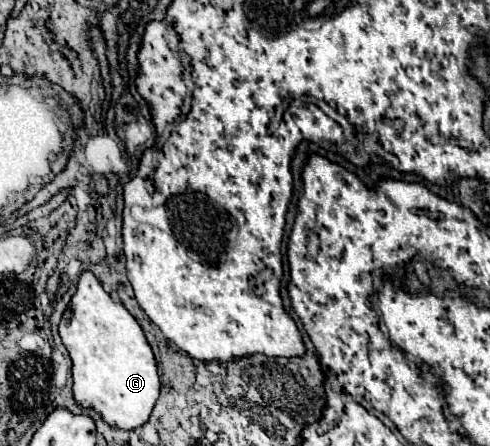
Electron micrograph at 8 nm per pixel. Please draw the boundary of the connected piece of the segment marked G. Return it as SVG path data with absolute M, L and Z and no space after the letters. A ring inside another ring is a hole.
M91 270L79 276L77 292L59 322L59 334L73 360L75 400L85 408L97 408L103 420L117 428L133 430L145 424L161 388L155 354L135 316L105 292Z

